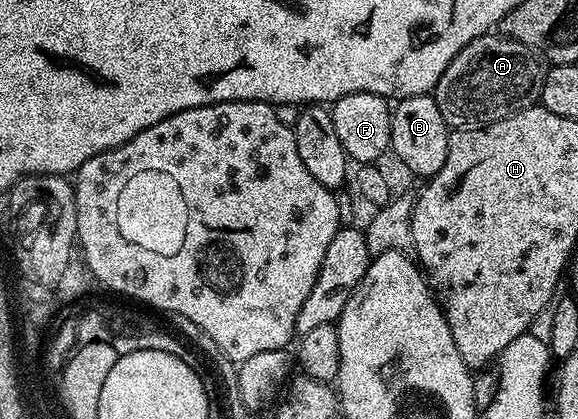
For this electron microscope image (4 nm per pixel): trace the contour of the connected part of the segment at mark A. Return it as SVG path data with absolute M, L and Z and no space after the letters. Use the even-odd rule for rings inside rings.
M496 32L470 40L442 72L434 97L442 120L450 128L483 128L537 105L542 96L546 66L530 47Z

